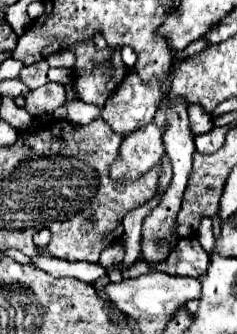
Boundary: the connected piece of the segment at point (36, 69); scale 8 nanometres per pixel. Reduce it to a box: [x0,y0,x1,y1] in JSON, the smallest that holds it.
[20,60,48,90]

